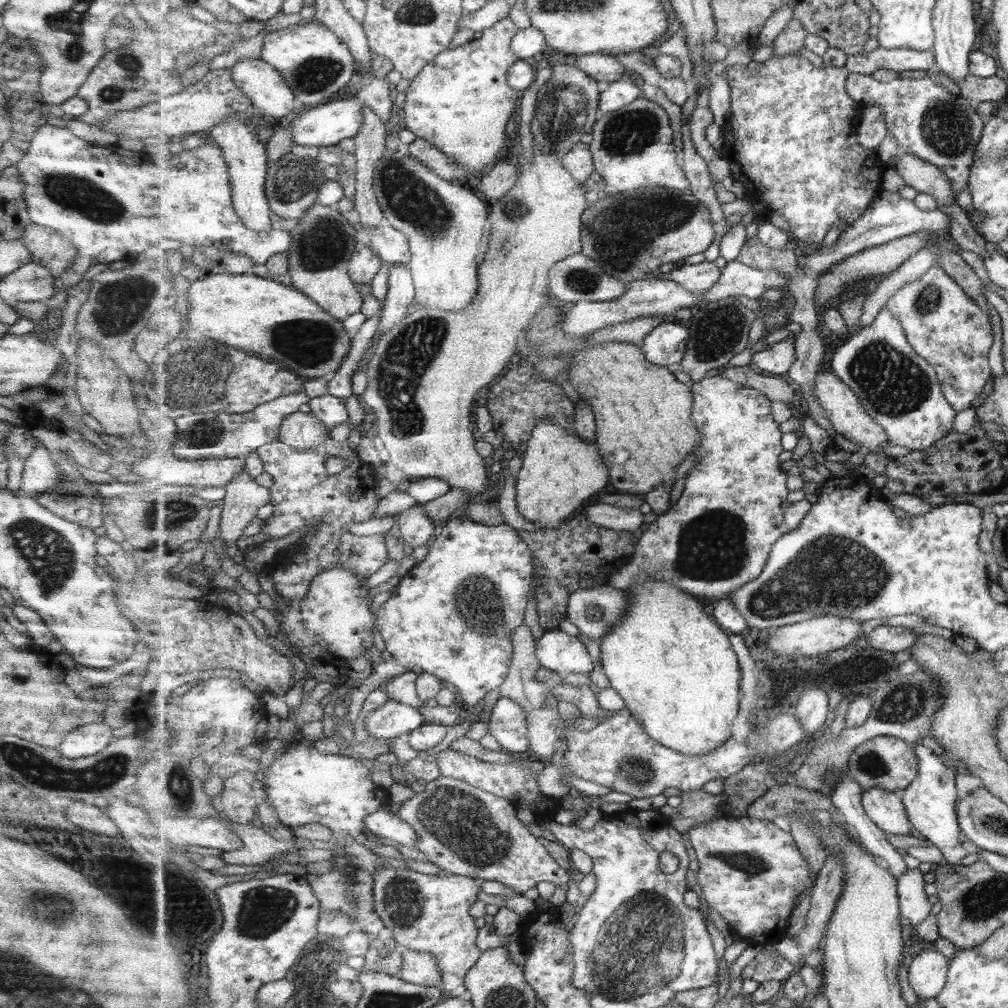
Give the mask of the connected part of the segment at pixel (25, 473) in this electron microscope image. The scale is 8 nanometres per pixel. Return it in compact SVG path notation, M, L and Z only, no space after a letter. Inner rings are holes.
M39 441L34 443L34 451L23 461L18 490L36 498L39 493L54 487L61 475L55 464L55 453L50 453Z

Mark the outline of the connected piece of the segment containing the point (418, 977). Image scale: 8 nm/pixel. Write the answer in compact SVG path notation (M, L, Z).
M403 949L404 967L400 978L411 984L439 987L443 983L443 971L433 954Z

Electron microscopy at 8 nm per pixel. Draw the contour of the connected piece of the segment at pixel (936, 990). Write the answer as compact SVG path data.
M937 950L921 952L910 959L908 977L920 998L934 998L945 988L950 961Z

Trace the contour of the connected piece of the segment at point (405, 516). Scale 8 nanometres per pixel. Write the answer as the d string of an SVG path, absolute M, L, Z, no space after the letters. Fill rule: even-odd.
M414 505L395 516L400 539L407 542L411 548L423 546L427 540L435 536L439 527L421 505Z

